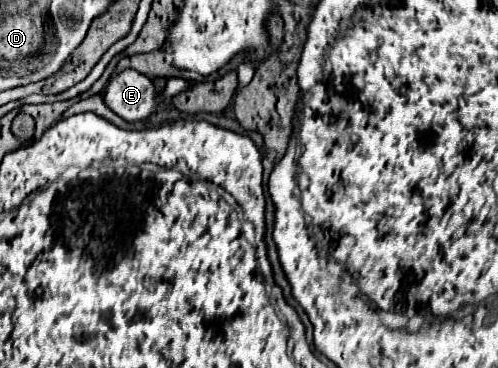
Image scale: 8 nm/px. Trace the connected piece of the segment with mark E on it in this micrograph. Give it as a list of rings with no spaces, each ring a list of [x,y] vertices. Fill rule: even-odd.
[[[125,69],[111,77],[103,101],[125,121],[147,119],[157,109],[153,81],[133,69]]]

